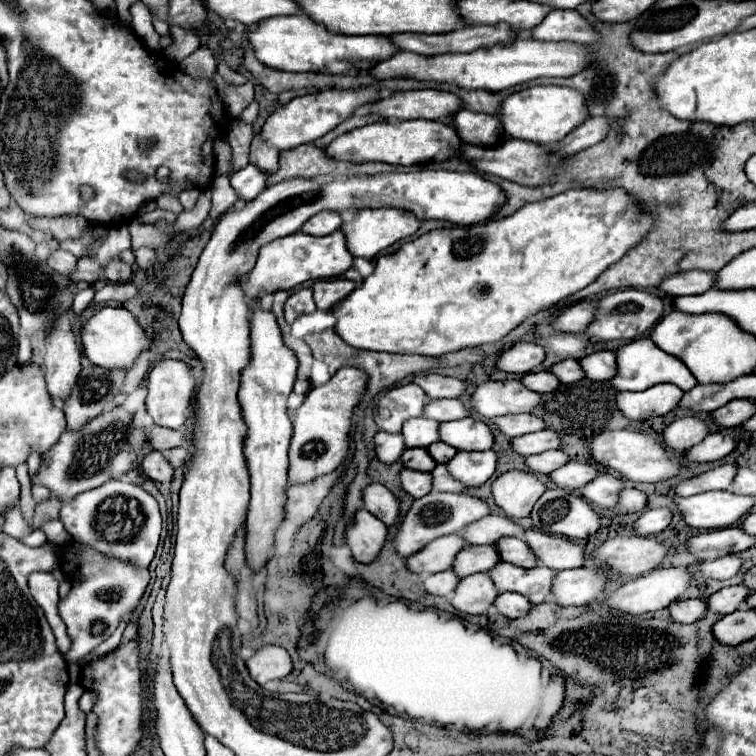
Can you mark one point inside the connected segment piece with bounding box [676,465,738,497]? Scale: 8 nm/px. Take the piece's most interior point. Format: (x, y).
(720, 477)

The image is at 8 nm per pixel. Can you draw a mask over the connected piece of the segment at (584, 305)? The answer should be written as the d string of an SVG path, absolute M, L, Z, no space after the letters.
M580 301L570 305L564 313L560 313L552 327L562 333L580 333L594 319L594 301Z

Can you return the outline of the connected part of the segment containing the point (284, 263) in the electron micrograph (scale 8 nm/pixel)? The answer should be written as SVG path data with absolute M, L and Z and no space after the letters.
M302 231L280 237L276 241L266 243L256 259L256 265L252 271L248 271L244 277L238 279L238 285L242 287L244 295L250 299L262 299L268 293L276 293L280 289L294 289L296 285L308 281L308 279L330 279L342 275L346 269L352 267L352 255L346 251L344 233L334 231L326 237L314 237L304 235Z

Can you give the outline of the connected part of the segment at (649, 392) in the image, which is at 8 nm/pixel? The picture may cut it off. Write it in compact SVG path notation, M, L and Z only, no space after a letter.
M660 383L648 387L646 391L624 391L616 395L616 405L626 419L644 421L650 417L660 417L672 411L682 399L684 391L672 383Z

